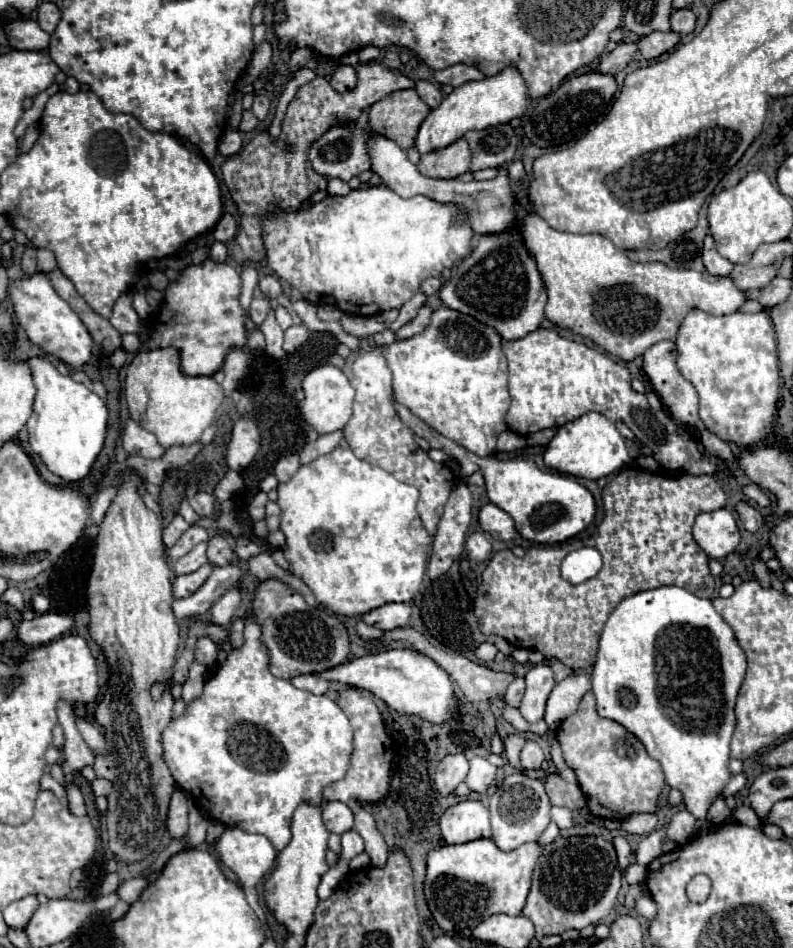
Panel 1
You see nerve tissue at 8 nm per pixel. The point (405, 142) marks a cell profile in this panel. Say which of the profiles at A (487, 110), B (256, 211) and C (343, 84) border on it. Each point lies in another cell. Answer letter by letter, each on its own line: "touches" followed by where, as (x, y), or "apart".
A: touches (419, 127)
B: touches (389, 93)
C: apart

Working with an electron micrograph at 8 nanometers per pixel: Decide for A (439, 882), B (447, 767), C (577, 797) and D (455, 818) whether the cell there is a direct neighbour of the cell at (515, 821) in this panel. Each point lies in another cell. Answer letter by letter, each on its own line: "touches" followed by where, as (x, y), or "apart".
A: touches (510, 850)
B: apart
C: touches (547, 793)
D: touches (490, 820)

